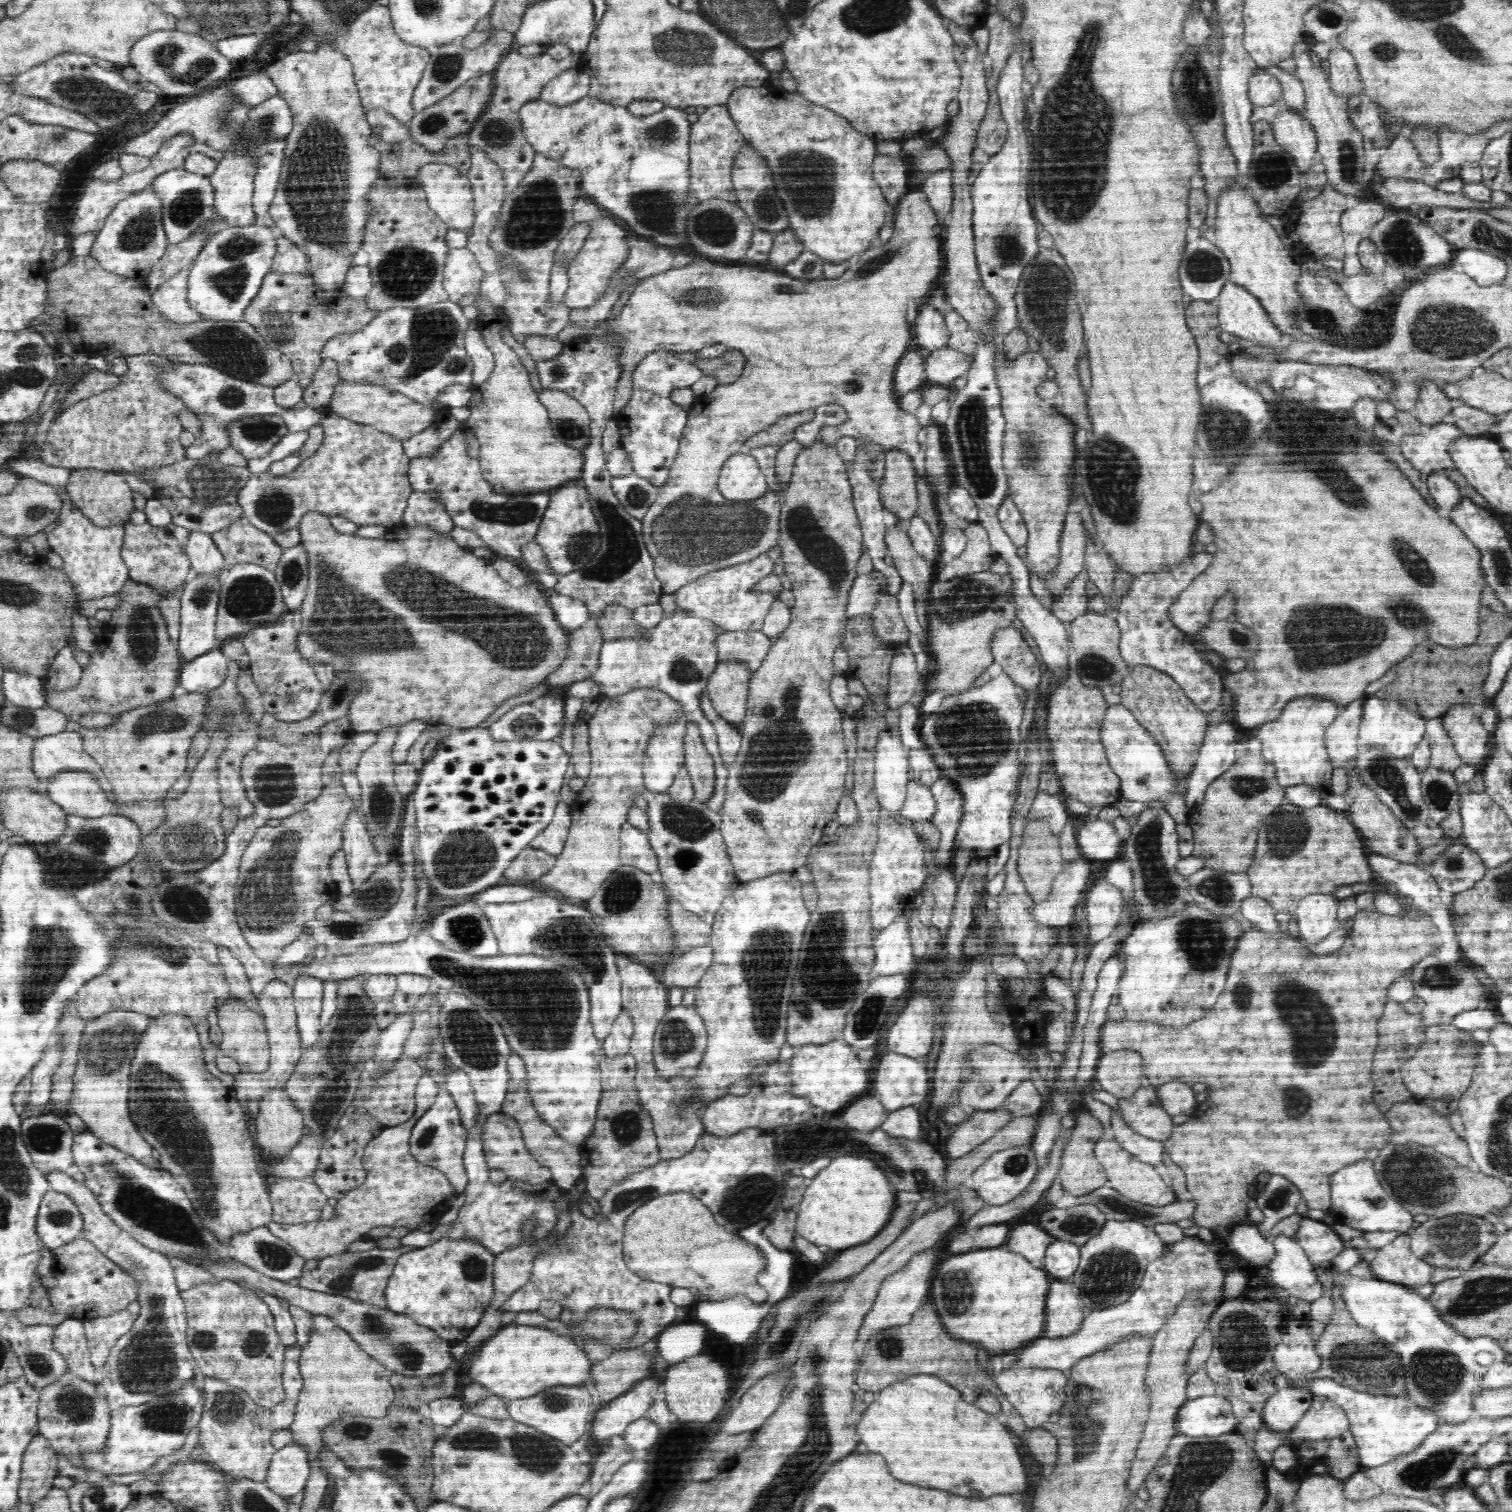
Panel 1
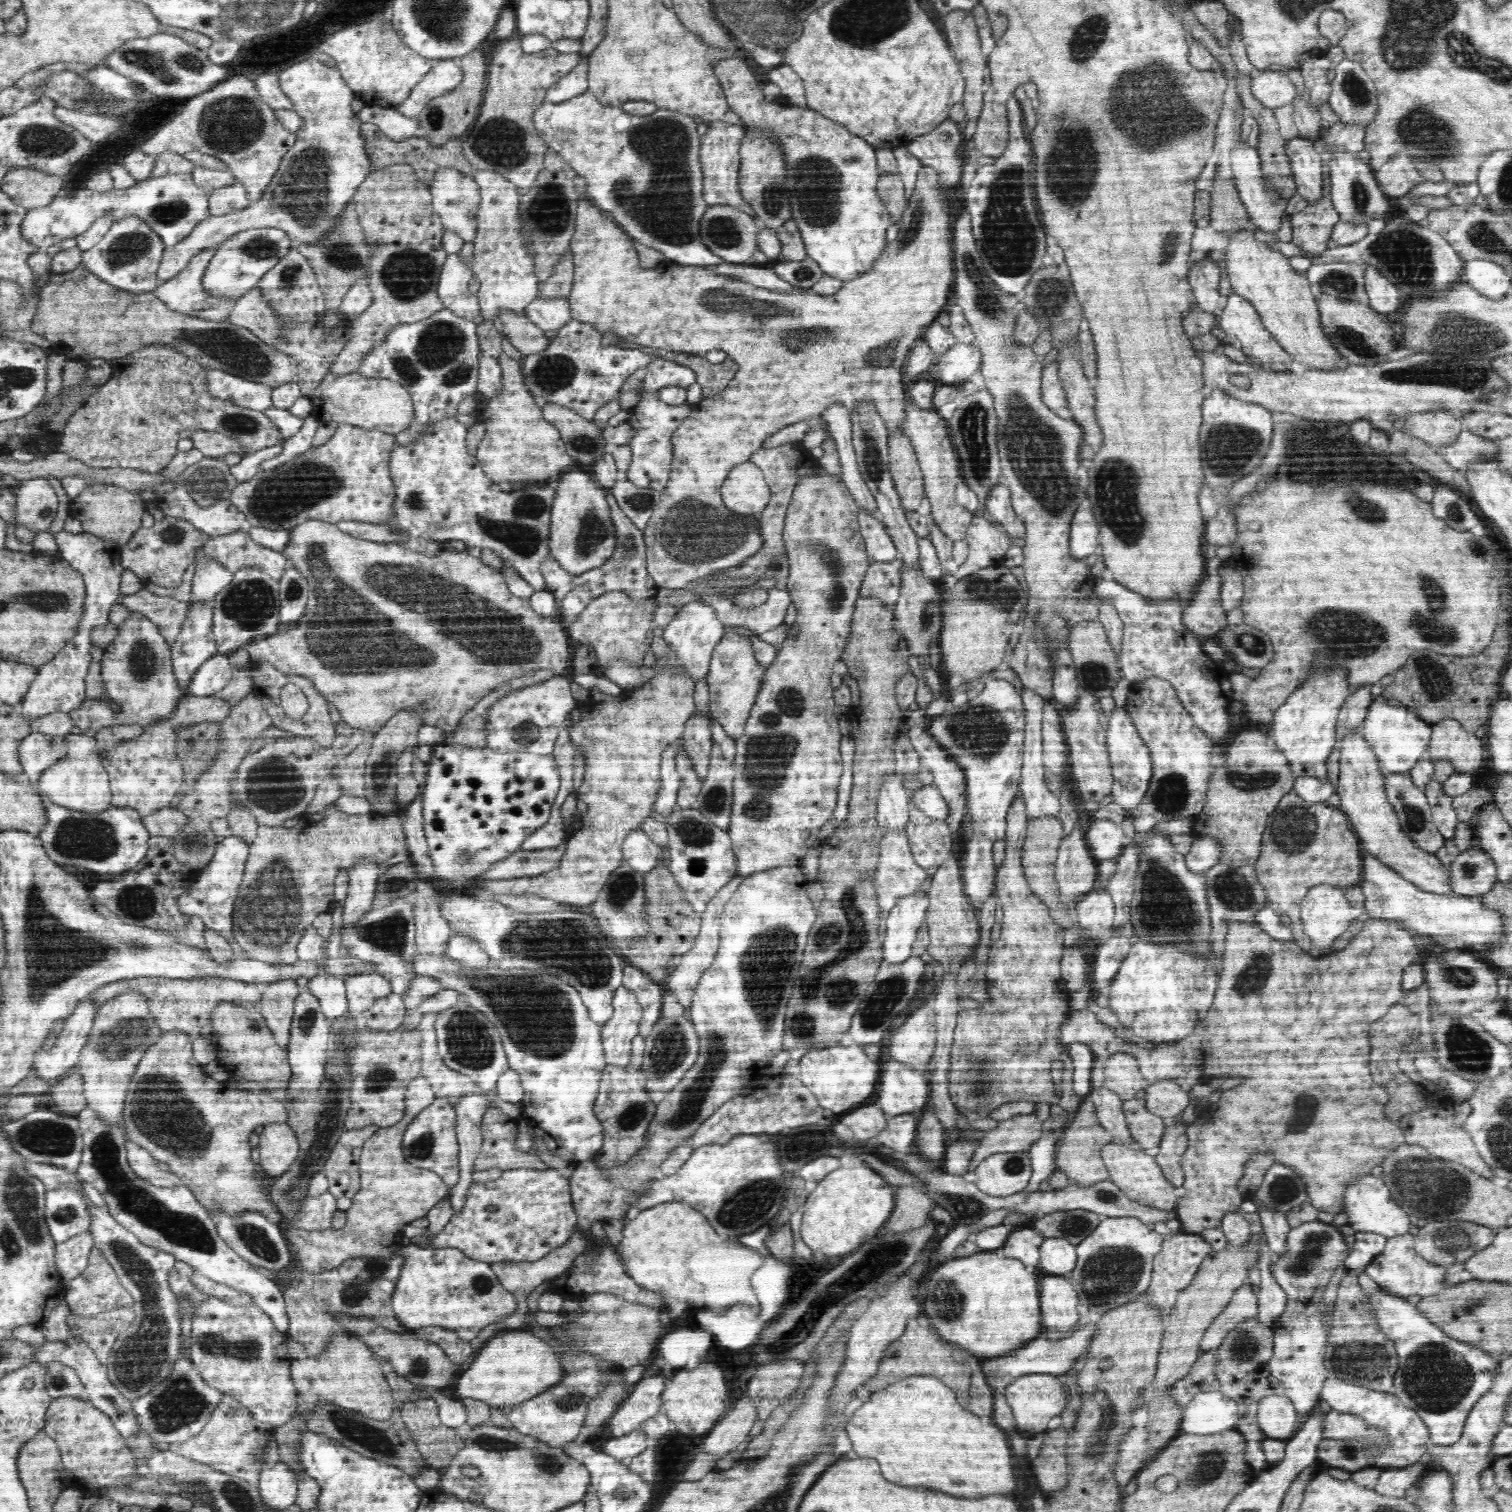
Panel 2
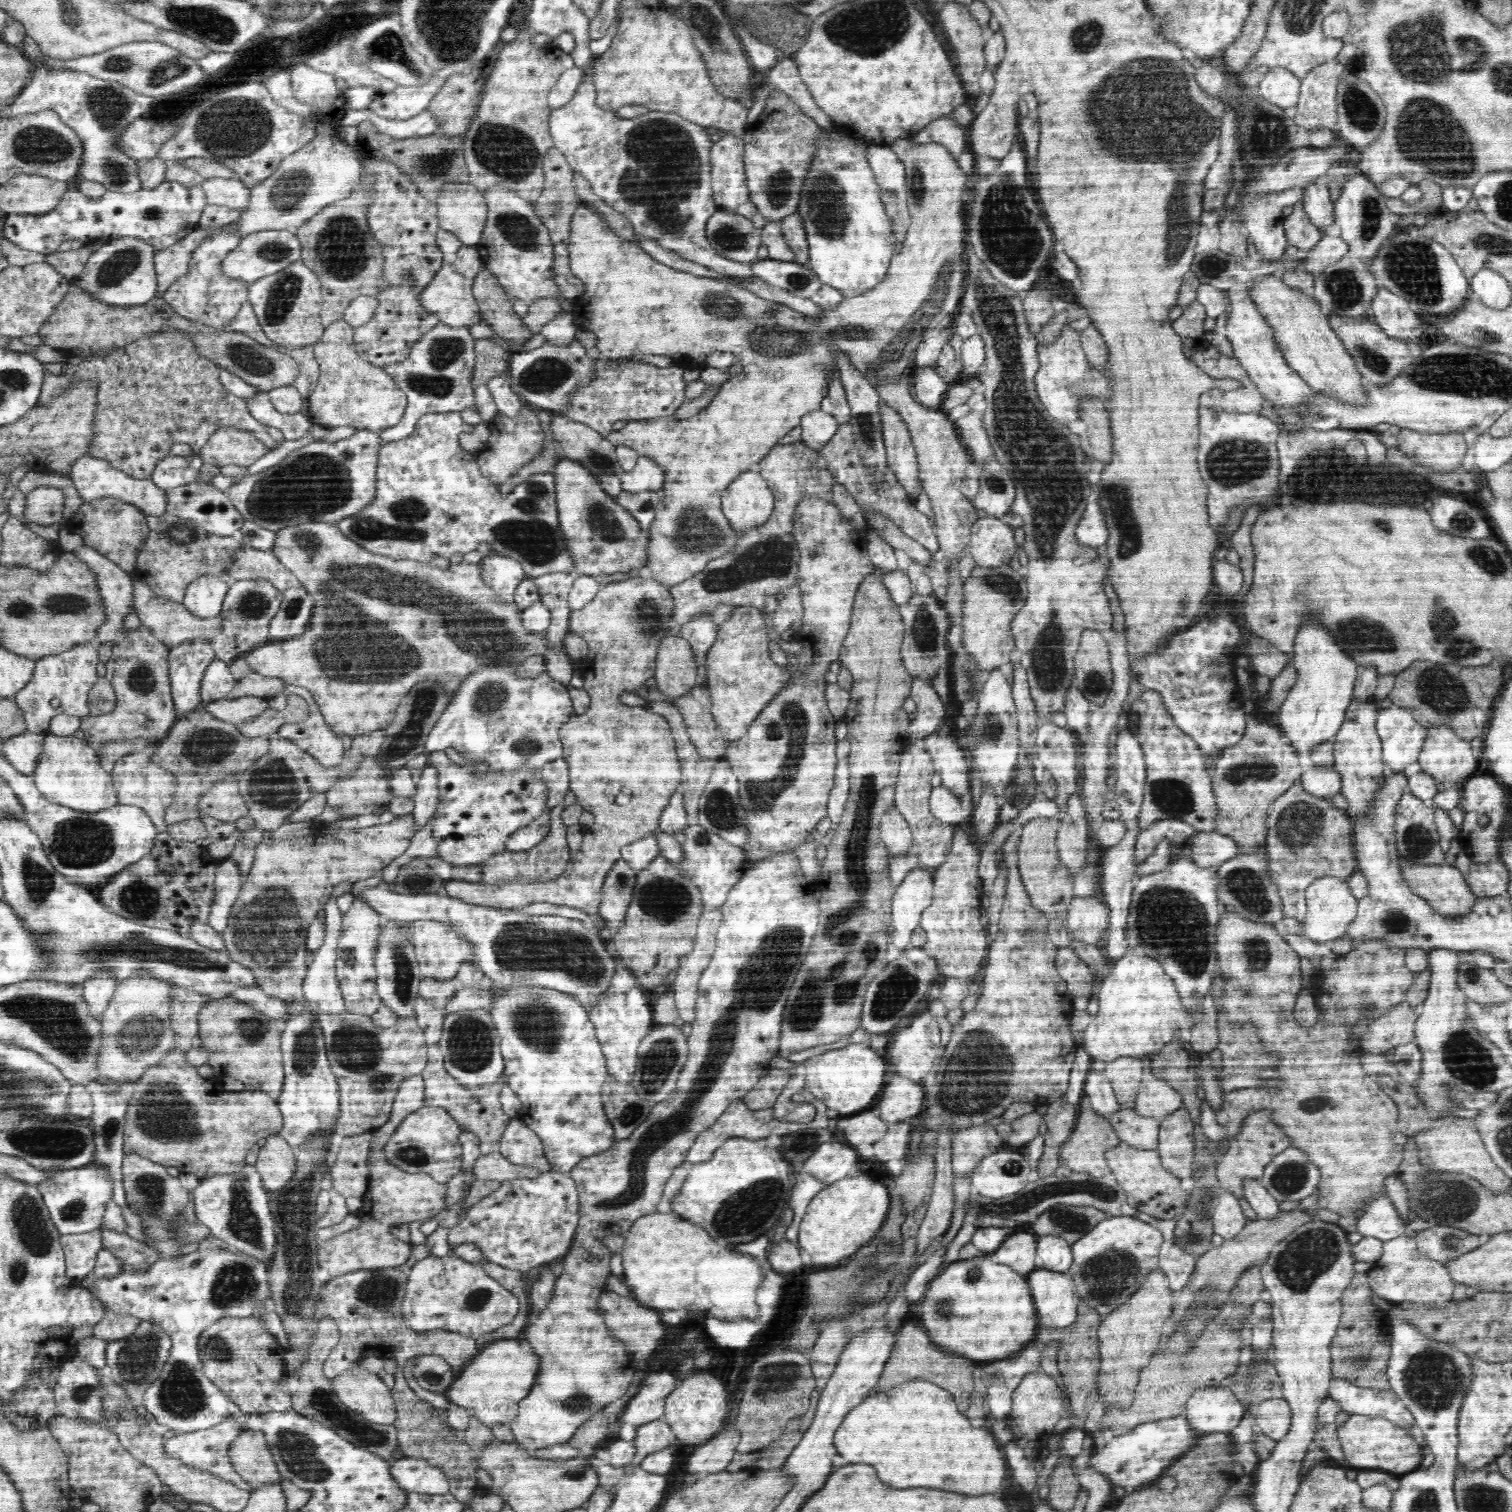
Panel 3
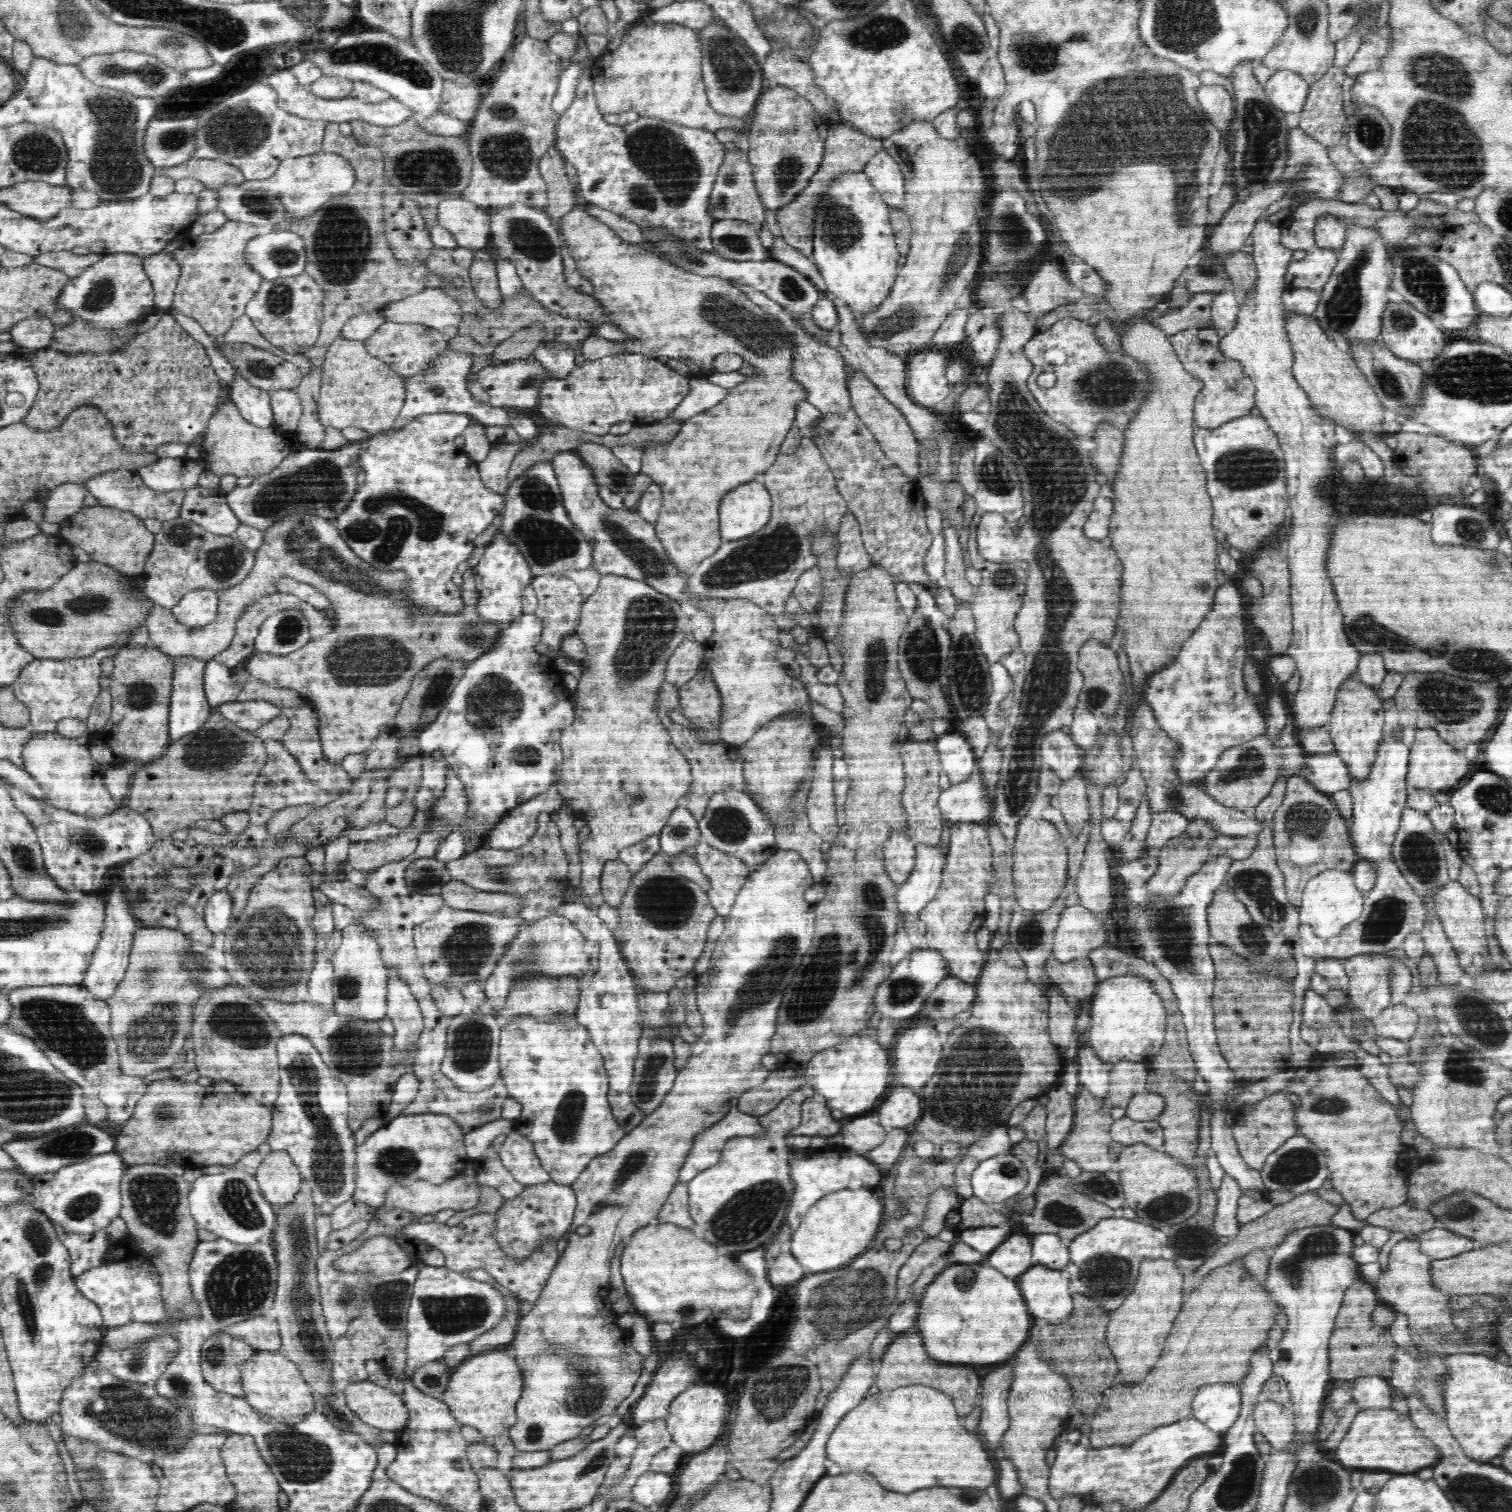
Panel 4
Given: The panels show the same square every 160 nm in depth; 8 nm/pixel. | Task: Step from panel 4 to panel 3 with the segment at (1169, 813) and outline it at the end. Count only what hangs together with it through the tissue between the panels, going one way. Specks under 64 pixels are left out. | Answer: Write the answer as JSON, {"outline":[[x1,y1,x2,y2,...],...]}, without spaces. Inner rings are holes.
{"outline":[[1169,818,1164,820,1157,820,1150,826,1147,826,1138,835,1136,840,1136,866,1142,859,1149,857,1156,846,1163,840,1170,840,1171,842,1182,842,1185,838,1191,837,1196,832,1193,826,1182,820]]}

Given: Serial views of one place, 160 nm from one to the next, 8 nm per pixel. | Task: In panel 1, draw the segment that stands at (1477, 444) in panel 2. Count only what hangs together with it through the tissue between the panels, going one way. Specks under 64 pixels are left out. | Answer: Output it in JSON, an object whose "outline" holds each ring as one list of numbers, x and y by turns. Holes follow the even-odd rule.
{"outline":[[1452,421,1432,423,1424,431,1404,435,1400,441,1401,451,1406,460,1422,473,1454,470,1457,466,1448,454,1448,446,1460,435,1466,434,1462,434]]}

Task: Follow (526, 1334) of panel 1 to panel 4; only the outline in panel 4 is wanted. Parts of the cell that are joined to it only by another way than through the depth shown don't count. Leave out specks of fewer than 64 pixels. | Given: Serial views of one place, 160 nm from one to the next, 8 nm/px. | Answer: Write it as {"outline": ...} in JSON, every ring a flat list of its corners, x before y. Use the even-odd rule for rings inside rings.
{"outline":[[492,1350,478,1354,474,1358,462,1361,456,1372,451,1374,446,1390,441,1394,440,1401,451,1408,452,1416,460,1425,472,1426,480,1431,480,1435,489,1438,504,1434,504,1430,509,1430,516,1422,516,1403,519,1401,523,1382,520,1370,516,1368,516,1360,508,1356,502,1350]]}

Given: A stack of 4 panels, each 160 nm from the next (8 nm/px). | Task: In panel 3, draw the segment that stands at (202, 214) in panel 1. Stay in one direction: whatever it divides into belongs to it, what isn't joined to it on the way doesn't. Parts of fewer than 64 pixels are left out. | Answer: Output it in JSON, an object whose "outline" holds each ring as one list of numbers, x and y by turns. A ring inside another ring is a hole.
{"outline":[[168,180,156,188,140,188,130,194,106,191,100,198,88,198,77,188,69,188,50,212,5,215,3,235,24,250,46,255,58,251,66,240,103,240,106,243,122,236,143,240,157,252,198,229,206,205,207,198,201,186,182,186]]}

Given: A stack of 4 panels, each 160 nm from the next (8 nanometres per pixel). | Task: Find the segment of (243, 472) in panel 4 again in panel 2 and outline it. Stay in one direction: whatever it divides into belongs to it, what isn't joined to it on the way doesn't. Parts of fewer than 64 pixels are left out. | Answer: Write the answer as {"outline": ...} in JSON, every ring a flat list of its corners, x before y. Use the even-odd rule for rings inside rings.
{"outline":[[196,430,191,436,193,445,203,452,204,457,219,458,226,454,238,454,244,458,246,452,241,452,240,444,232,437,226,437,222,433,212,430]]}

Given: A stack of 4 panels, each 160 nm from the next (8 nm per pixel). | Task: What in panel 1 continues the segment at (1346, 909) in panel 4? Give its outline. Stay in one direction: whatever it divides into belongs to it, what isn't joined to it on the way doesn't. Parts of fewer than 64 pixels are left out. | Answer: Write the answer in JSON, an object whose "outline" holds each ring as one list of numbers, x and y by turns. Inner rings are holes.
{"outline":[[1309,894,1301,898,1295,912,1298,938,1305,944,1316,944,1338,929,1338,903,1333,894]]}

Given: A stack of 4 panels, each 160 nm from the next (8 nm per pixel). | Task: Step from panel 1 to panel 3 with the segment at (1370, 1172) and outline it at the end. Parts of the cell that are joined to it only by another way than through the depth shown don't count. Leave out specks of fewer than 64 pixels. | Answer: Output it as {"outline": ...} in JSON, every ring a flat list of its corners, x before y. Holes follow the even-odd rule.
{"outline":[[1387,1192,1376,1196,1376,1200,1364,1206,1364,1212,1357,1222,1357,1232,1363,1237,1373,1236,1386,1241,1409,1232,1408,1226,1400,1219]]}

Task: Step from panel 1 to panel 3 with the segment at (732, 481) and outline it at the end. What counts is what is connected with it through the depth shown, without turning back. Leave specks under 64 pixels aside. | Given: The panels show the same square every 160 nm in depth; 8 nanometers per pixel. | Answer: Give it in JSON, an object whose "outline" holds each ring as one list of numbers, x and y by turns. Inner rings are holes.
{"outline":[[758,472,740,474,722,494,722,512,736,533,765,524,774,506,774,495]]}

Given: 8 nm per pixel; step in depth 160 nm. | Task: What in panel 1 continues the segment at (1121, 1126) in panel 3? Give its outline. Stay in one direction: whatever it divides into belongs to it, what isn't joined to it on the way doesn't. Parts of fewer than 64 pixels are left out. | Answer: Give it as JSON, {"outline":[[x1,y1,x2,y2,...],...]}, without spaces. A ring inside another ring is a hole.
{"outline":[[1140,1086,1130,1098,1117,1102,1126,1125,1134,1132,1156,1141,1170,1138,1175,1124,1157,1100,1157,1089]]}

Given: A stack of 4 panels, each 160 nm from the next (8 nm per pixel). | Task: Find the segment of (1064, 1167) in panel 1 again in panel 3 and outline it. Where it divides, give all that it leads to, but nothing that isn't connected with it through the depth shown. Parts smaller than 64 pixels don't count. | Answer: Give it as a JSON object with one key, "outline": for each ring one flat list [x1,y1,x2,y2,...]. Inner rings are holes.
{"outline":[[1088,1096,1080,1099,1078,1104,1077,1122,1073,1128,1070,1138,1061,1146,1060,1156,1062,1162,1066,1163,1073,1171,1080,1173,1088,1173,1092,1177,1103,1177,1111,1172,1106,1157,1104,1154,1111,1148,1120,1144,1118,1135,1112,1129,1107,1118,1104,1118,1096,1113,1092,1108]]}

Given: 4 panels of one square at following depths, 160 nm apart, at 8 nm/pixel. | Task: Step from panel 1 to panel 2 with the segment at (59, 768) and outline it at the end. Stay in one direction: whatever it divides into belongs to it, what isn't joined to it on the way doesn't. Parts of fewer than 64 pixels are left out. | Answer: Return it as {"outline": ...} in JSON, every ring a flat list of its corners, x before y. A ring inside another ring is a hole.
{"outline":[[31,732,19,746,24,779,37,784,41,774,67,756,66,737]]}

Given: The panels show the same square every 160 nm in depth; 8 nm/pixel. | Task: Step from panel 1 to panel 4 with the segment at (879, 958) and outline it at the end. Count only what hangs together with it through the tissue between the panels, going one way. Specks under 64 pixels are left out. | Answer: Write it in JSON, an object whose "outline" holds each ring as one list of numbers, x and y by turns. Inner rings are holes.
{"outline":[[915,843,916,866,910,872,908,880,898,886,896,904,900,912,906,912,903,923,910,923,914,918,908,918,912,914,918,914,938,892,942,882,942,870,944,870,944,850,938,843,936,846]]}

